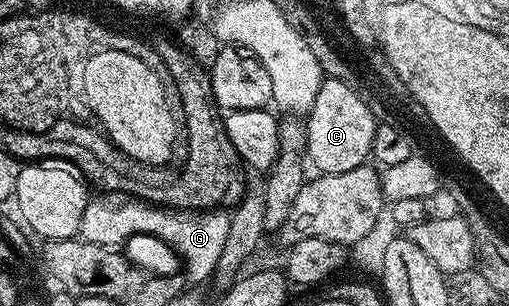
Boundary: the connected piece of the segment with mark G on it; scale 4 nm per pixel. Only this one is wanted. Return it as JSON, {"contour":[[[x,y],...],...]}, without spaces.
{"contour":[[[101,192],[99,195],[96,196],[93,196],[91,200],[89,200],[88,206],[86,206],[82,211],[82,223],[80,224],[79,236],[83,238],[83,240],[89,241],[89,243],[96,245],[102,245],[107,247],[120,247],[123,246],[125,242],[128,241],[134,235],[157,236],[158,239],[163,241],[163,243],[168,244],[169,247],[172,248],[173,251],[175,251],[177,255],[180,257],[182,262],[183,272],[186,274],[187,280],[189,282],[194,283],[194,281],[204,281],[207,279],[207,277],[209,280],[209,278],[211,278],[213,274],[215,274],[216,268],[218,267],[218,259],[222,259],[222,247],[226,247],[226,231],[230,231],[230,216],[227,212],[224,213],[224,211],[193,211],[191,209],[170,209],[170,208],[161,207],[159,204],[156,203],[149,203],[146,201],[135,200],[129,197],[125,193]]]}

